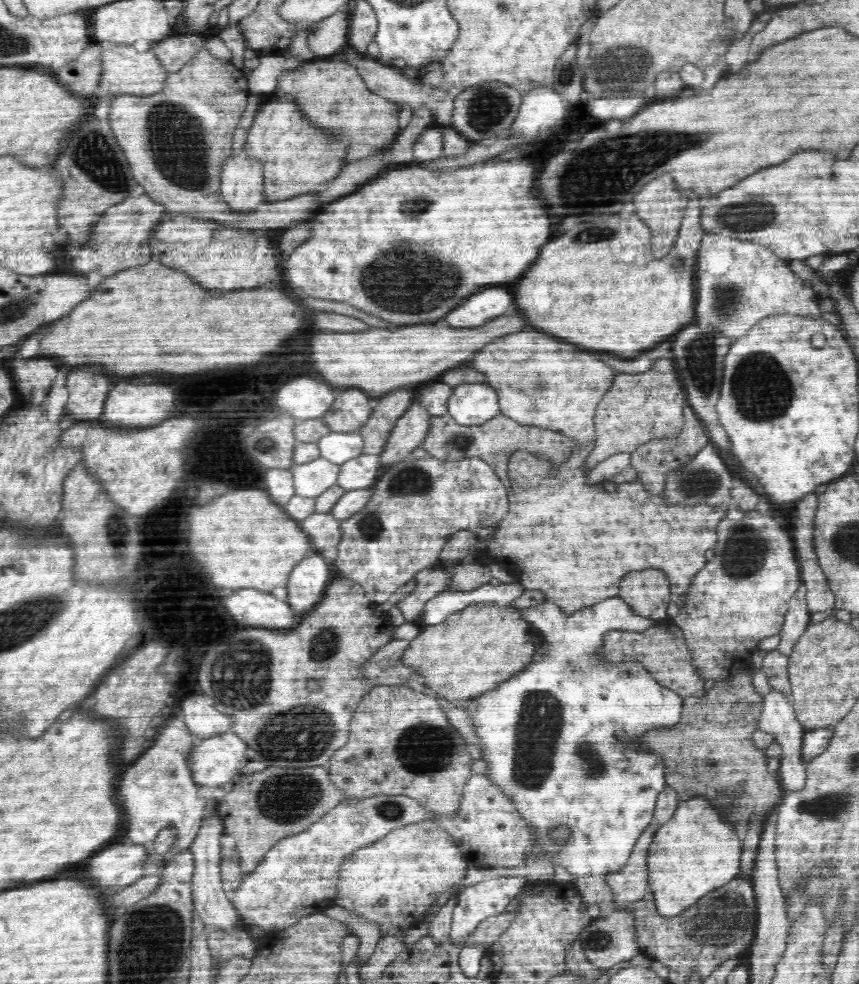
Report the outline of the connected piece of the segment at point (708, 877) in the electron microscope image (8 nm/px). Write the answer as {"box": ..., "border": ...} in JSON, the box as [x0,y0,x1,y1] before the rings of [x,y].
{"box":[648,797,742,917],"border":[[[706,797],[680,800],[675,814],[660,826],[648,848],[649,891],[654,892],[656,910],[671,917],[692,906],[702,894],[724,886],[740,872],[742,844],[728,819]]]}

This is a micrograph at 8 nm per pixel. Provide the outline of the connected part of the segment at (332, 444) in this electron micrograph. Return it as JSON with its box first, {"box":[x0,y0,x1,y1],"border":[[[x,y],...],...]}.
{"box":[316,431,364,465],"border":[[[330,431],[330,434],[322,436],[316,443],[318,443],[318,449],[320,449],[320,457],[341,465],[343,462],[348,462],[348,460],[362,454],[364,439],[362,439],[360,431]]]}

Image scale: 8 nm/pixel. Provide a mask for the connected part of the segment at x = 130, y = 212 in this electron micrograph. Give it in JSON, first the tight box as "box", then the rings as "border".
{"box":[66,196,168,277],"border":[[[138,196],[138,198],[124,199],[124,202],[111,206],[108,214],[104,214],[99,222],[96,222],[92,230],[91,238],[78,249],[68,244],[66,255],[72,260],[72,274],[76,276],[88,276],[89,272],[97,272],[101,277],[110,277],[118,272],[143,266],[152,257],[151,239],[152,232],[158,228],[160,220],[168,216],[164,212],[164,205],[156,201],[152,196]]]}

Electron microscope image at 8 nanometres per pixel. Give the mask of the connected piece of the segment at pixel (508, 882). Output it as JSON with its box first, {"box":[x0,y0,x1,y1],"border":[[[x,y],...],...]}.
{"box":[451,876,529,949],"border":[[[522,876],[499,877],[474,884],[474,886],[466,888],[461,894],[456,895],[458,902],[456,902],[453,910],[451,942],[462,949],[464,942],[468,941],[468,938],[478,928],[480,922],[484,922],[488,917],[494,917],[513,907],[516,896],[523,892],[529,881],[528,878],[524,879]]]}

